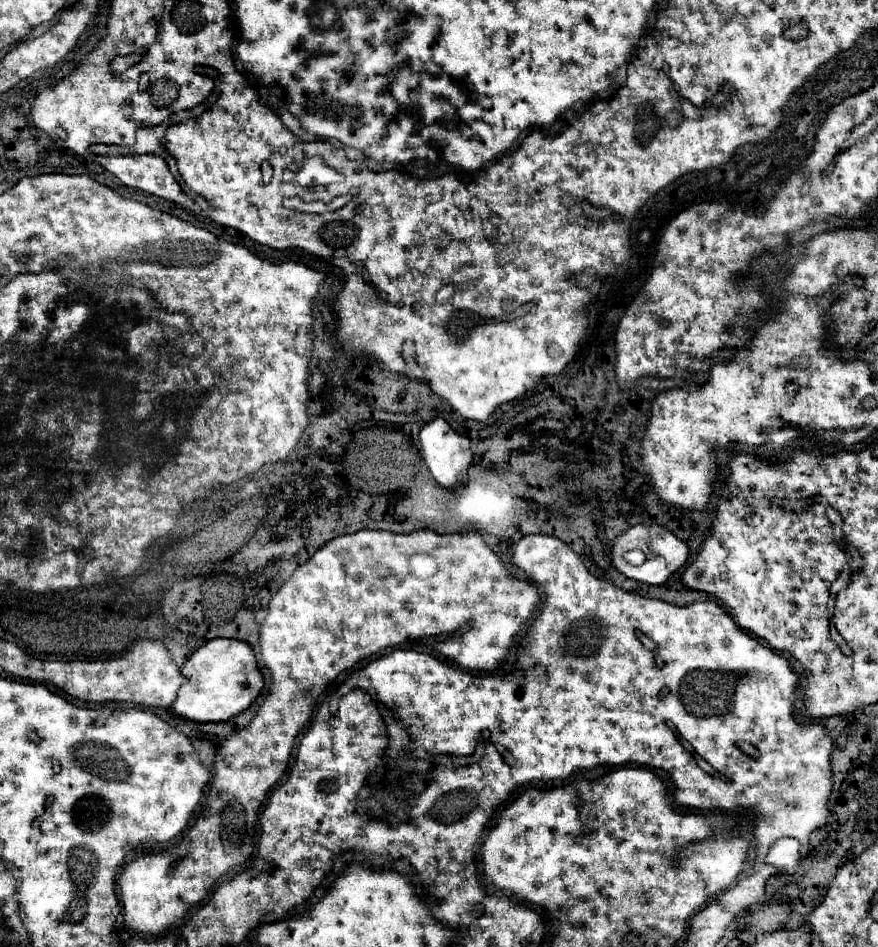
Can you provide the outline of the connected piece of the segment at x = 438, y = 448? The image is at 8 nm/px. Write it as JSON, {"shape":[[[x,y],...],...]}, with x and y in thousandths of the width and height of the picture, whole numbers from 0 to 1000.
{"shape":[[[495,441],[482,450],[477,465],[482,486],[500,513],[516,517],[532,511],[532,494],[539,486],[534,463],[514,454],[505,441]]]}

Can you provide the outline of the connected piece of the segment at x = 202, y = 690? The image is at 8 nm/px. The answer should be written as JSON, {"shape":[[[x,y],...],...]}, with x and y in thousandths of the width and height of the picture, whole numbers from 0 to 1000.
{"shape":[[[245,674],[229,682],[208,703],[206,712],[211,714],[211,722],[204,727],[204,735],[192,752],[206,760],[220,762],[254,762],[279,748],[295,735],[300,727],[300,714],[293,705],[290,691],[281,678]]]}

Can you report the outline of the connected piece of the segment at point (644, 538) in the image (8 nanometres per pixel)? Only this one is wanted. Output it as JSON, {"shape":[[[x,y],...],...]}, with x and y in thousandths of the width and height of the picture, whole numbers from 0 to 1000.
{"shape":[[[748,553],[719,555],[719,558],[714,558],[714,562],[707,562],[694,579],[696,596],[705,604],[710,604],[714,610],[726,612],[726,615],[735,615],[735,617],[755,617],[769,602],[773,602],[780,596],[782,585],[785,585],[782,574]]]}

